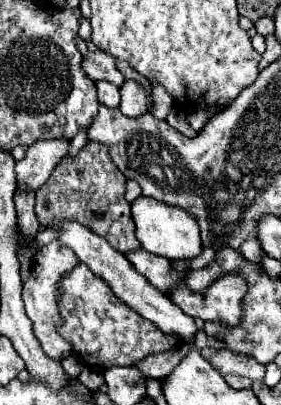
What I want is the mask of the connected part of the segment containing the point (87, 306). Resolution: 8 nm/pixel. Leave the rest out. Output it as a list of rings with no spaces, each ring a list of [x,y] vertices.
[[[83,263],[77,265],[69,277],[61,279],[59,311],[63,317],[63,327],[59,327],[61,335],[73,343],[73,351],[79,357],[91,357],[81,359],[89,367],[97,365],[99,369],[107,369],[113,365],[135,365],[149,355],[173,351],[181,343],[177,335],[159,331],[151,321],[121,303],[121,299],[109,291],[109,285],[101,277],[93,275]]]

